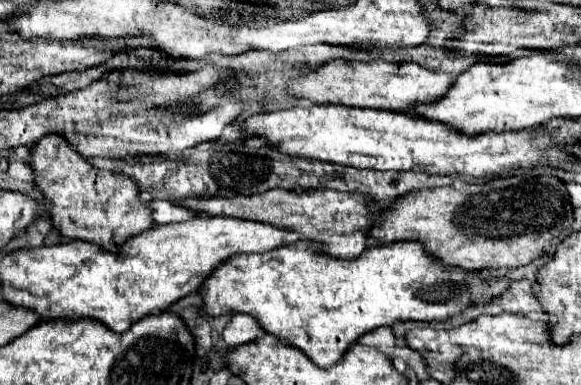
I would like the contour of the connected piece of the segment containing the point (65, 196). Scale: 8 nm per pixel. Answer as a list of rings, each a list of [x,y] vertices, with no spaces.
[[[48,134],[40,138],[30,148],[30,156],[34,184],[50,204],[48,216],[62,238],[86,240],[108,252],[114,252],[130,236],[154,226],[150,218],[152,212],[138,200],[138,186],[134,180],[110,170],[96,170],[88,166],[62,136]]]

